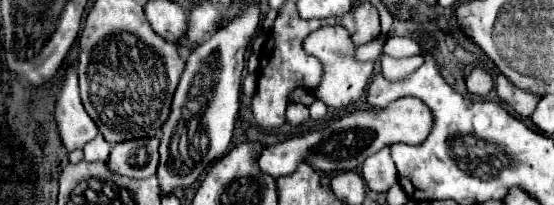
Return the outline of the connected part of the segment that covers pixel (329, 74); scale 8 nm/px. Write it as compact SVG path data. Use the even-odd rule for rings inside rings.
M324 26L312 34L306 36L306 44L304 50L316 58L322 60L324 64L324 76L322 76L322 84L316 88L316 98L320 98L326 106L330 108L342 108L348 106L352 102L356 102L362 96L362 90L366 88L366 84L372 78L372 62L356 62L354 60L354 46L352 40L348 36L348 30L340 28L340 26Z

